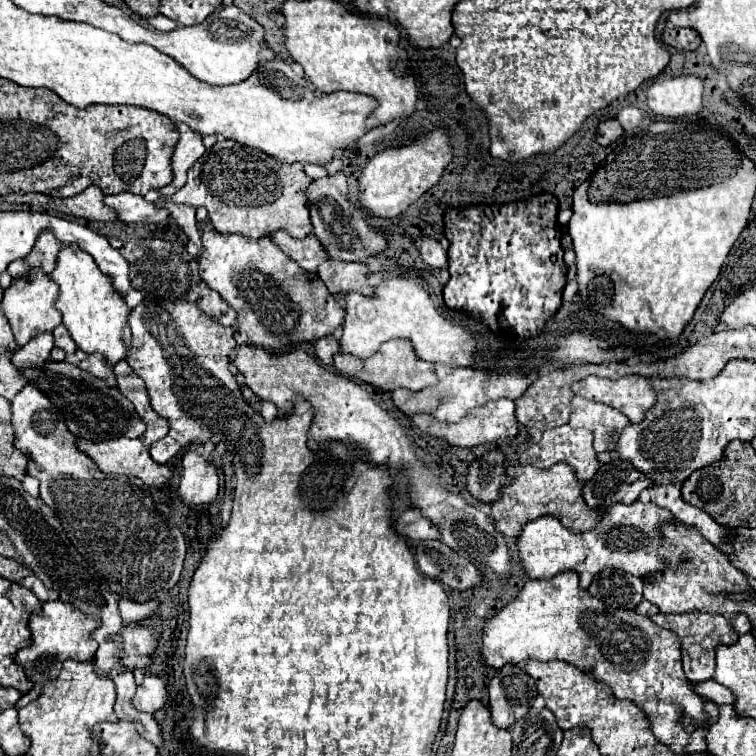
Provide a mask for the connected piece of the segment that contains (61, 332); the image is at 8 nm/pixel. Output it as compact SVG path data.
M62 324L52 334L54 334L54 340L56 340L56 346L62 348L66 352L66 356L70 356L70 354L74 354L78 350L76 342L70 338L70 332Z

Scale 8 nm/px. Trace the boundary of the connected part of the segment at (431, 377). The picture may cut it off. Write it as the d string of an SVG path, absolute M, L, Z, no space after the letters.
M404 338L390 340L390 342L382 344L380 350L372 358L366 358L366 360L360 360L360 358L354 358L352 354L340 352L334 356L334 366L344 376L350 376L354 380L360 380L360 382L366 382L366 384L372 384L378 388L384 388L388 392L392 392L396 388L408 388L408 390L416 392L416 390L422 390L426 386L434 386L438 382L436 372L434 372L434 364L420 360L416 356L410 340L404 340Z

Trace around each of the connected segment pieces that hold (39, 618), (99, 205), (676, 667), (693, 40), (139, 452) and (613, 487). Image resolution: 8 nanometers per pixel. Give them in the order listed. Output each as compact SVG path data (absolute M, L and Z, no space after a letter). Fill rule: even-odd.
M44 602L40 614L30 616L30 630L32 630L32 644L18 652L16 662L24 666L26 676L34 684L46 684L58 676L58 670L66 658L74 660L90 660L98 648L98 642L92 640L92 632L98 628L98 620L94 616L86 616L70 602Z
M94 184L72 198L64 198L64 200L58 198L56 210L70 216L86 218L86 220L110 220L110 222L118 220L116 210L104 204L104 194Z
M566 570L566 572L562 572L562 574L558 574L558 576L550 578L550 580L528 580L528 582L522 586L522 590L518 592L518 596L516 596L512 602L508 602L500 612L496 612L490 620L486 620L484 630L482 630L482 646L480 646L480 654L482 654L484 662L486 662L488 666L492 666L492 668L502 668L502 666L508 664L508 662L518 664L518 662L524 662L524 660L540 660L540 662L562 660L562 662L574 664L574 666L580 668L582 672L592 674L598 682L608 684L618 700L632 700L632 702L636 702L640 708L644 708L646 716L648 716L650 722L652 722L652 732L654 732L654 736L656 736L658 740L662 740L666 746L670 746L670 750L672 750L674 754L706 752L706 714L704 714L704 698L698 696L698 694L690 688L690 682L686 680L686 676L684 676L684 672L682 672L680 638L678 638L672 630L664 630L664 628L656 626L656 624L654 624L650 618L646 618L646 616L640 616L640 614L636 614L636 612L626 612L626 610L612 610L612 608L606 608L606 604L602 604L598 598L590 596L588 590L582 590L582 588L578 586L578 574L572 572L572 570ZM682 716L690 716L690 718L698 724L698 728L696 728L692 734L688 734L688 732L684 730L684 726L680 724Z
M666 28L662 40L664 44L674 46L678 50L696 50L702 44L700 34L690 28Z
M112 438L102 442L76 440L76 444L106 474L136 476L144 484L152 484L156 488L164 486L172 478L168 466L158 464L150 458L148 450L142 446L142 440L130 438Z
M614 458L584 484L584 500L590 508L608 508L616 502L632 504L650 484L652 478L638 472L630 460Z

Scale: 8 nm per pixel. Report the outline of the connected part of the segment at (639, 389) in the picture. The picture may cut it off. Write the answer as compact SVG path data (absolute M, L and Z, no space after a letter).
M588 376L574 382L572 390L576 396L622 410L632 424L640 424L644 412L656 402L652 384L642 376L622 376L618 380Z

